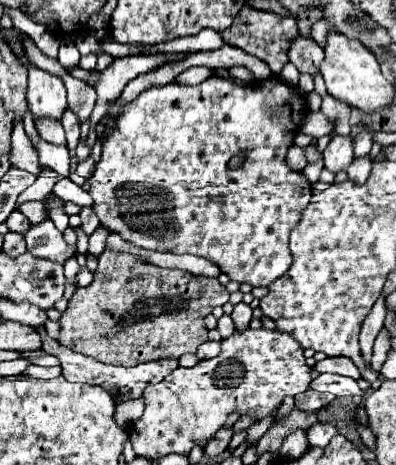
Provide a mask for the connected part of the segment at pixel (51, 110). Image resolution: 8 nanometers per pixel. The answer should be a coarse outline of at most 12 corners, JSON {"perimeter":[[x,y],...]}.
{"perimeter":[[30,68],[26,100],[34,120],[62,120],[66,88]]}

